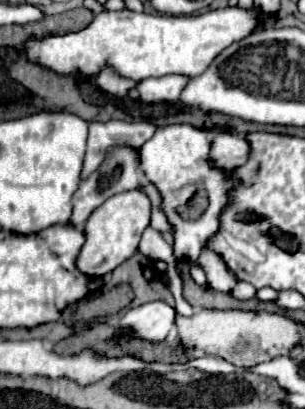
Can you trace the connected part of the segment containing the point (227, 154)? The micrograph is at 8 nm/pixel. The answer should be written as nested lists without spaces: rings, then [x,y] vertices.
[[[217,131],[215,137],[211,139],[211,149],[209,149],[209,167],[221,169],[221,171],[231,171],[247,161],[249,147],[245,137],[233,135],[227,131]]]

